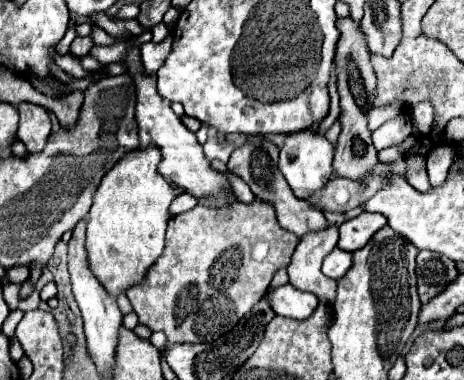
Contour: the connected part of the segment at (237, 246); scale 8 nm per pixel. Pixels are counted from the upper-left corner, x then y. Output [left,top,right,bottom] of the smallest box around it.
[126,200,298,344]

